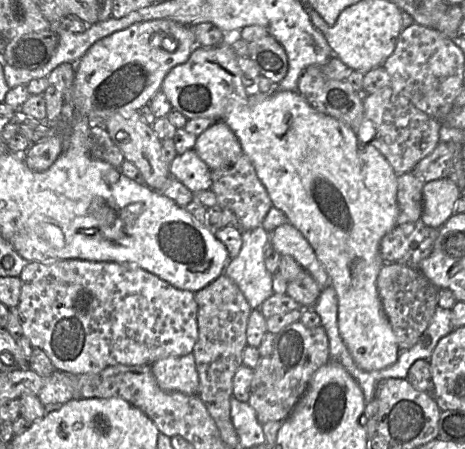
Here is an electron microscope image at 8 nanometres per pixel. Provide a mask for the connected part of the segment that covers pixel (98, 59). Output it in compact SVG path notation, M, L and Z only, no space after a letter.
M167 19L138 22L97 41L76 63L73 82L74 114L86 115L92 128L95 125L104 126L104 122L115 113L138 111L148 105L153 95L160 90L167 73L186 62L196 47L198 44L190 26Z

